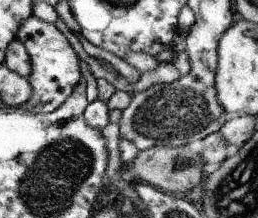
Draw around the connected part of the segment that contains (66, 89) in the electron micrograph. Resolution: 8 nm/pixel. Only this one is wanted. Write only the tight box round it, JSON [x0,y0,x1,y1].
[17,16,81,114]

